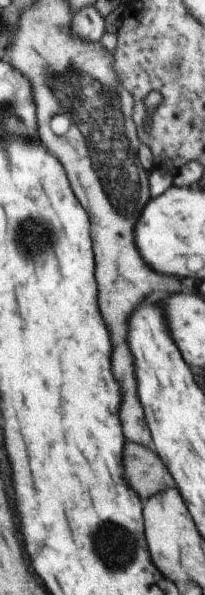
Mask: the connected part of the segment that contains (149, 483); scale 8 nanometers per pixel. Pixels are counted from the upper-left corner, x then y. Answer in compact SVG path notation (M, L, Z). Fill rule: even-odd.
M128 442L128 446L124 446L124 468L126 466L128 478L132 478L128 480L132 482L132 490L136 490L136 494L140 494L140 498L144 500L174 486L174 478L170 478L160 458L138 444Z

